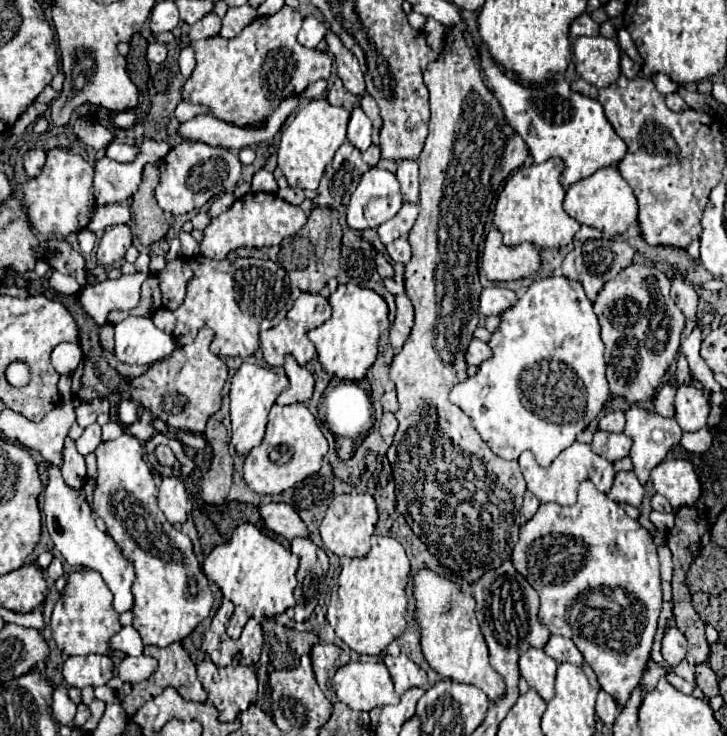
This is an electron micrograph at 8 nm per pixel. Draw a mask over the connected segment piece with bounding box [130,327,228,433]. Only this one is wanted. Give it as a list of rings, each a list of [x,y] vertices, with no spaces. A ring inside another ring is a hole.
[[[200,329],[194,343],[180,347],[168,359],[156,363],[144,375],[130,381],[130,399],[148,409],[154,417],[162,419],[168,427],[202,433],[210,415],[214,415],[222,405],[220,393],[228,377],[226,363],[208,349],[212,339],[212,329]]]

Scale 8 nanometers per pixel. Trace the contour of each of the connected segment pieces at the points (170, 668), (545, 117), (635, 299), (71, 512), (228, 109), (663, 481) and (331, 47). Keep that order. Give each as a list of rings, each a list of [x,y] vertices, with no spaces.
[[[172,643],[172,645],[164,647],[164,649],[148,645],[148,647],[144,649],[144,653],[158,659],[158,669],[156,669],[156,673],[154,673],[148,681],[134,683],[134,685],[124,685],[124,687],[118,691],[120,701],[122,701],[122,707],[126,709],[128,715],[134,715],[146,699],[156,697],[164,687],[174,687],[174,689],[178,689],[178,693],[180,693],[184,699],[188,699],[188,701],[196,701],[196,703],[204,703],[204,701],[206,701],[206,691],[204,691],[202,683],[200,683],[198,677],[196,677],[196,665],[192,663],[190,655],[184,651],[184,647],[182,647],[180,643]]]
[[[480,53],[480,65],[486,73],[488,89],[500,101],[508,125],[514,127],[514,131],[520,133],[526,141],[534,163],[544,163],[550,157],[564,159],[566,169],[560,177],[560,183],[564,187],[570,187],[572,183],[584,177],[590,177],[602,167],[620,163],[626,155],[626,143],[616,135],[614,127],[608,123],[602,105],[596,99],[570,91],[564,79],[546,81],[540,83],[540,87],[524,87],[516,79],[506,77],[504,71],[484,53]]]
[[[630,265],[604,285],[594,313],[606,345],[606,379],[610,393],[630,405],[654,411],[656,391],[680,349],[684,315],[670,299],[670,279],[652,265]]]
[[[46,463],[48,471],[48,483],[44,491],[44,523],[48,527],[48,533],[56,545],[56,549],[64,555],[64,559],[74,567],[94,569],[102,575],[104,583],[114,595],[114,609],[118,613],[124,613],[132,609],[134,597],[132,597],[132,581],[134,581],[134,567],[132,563],[122,555],[120,547],[114,543],[114,539],[106,533],[102,533],[92,517],[92,509],[86,501],[86,495],[82,489],[72,489],[64,483],[60,467]]]
[[[284,5],[278,13],[256,17],[250,25],[246,25],[234,39],[224,39],[220,35],[191,41],[188,36],[180,37],[180,48],[184,49],[192,45],[195,53],[196,67],[192,75],[186,79],[182,87],[182,99],[188,103],[204,105],[208,107],[208,115],[228,121],[230,125],[262,125],[280,101],[284,101],[290,95],[300,95],[312,81],[318,81],[322,77],[330,77],[332,59],[328,53],[320,53],[316,49],[306,49],[296,41],[296,35],[302,27],[303,17],[298,9],[292,9]]]
[[[664,459],[652,469],[654,489],[664,495],[672,507],[694,505],[700,497],[700,481],[690,461]]]
[[[326,29],[326,43],[328,43],[328,53],[332,53],[334,63],[338,67],[338,75],[344,83],[344,87],[348,91],[352,91],[356,97],[366,93],[366,85],[364,85],[364,77],[362,71],[358,67],[358,61],[354,57],[354,53],[350,53],[344,43],[340,41],[340,37],[336,37],[336,33],[332,29]]]

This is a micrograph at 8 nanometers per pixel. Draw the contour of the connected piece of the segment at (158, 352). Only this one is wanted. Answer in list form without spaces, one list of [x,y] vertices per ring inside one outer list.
[[[126,317],[114,325],[116,349],[114,355],[124,363],[152,363],[170,355],[176,347],[174,337],[156,329],[152,317]]]

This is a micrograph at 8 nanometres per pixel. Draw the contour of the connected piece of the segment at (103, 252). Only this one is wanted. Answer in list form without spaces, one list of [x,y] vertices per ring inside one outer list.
[[[114,225],[104,231],[104,237],[100,239],[96,259],[102,265],[114,265],[124,259],[128,247],[132,245],[132,235],[128,225]]]

